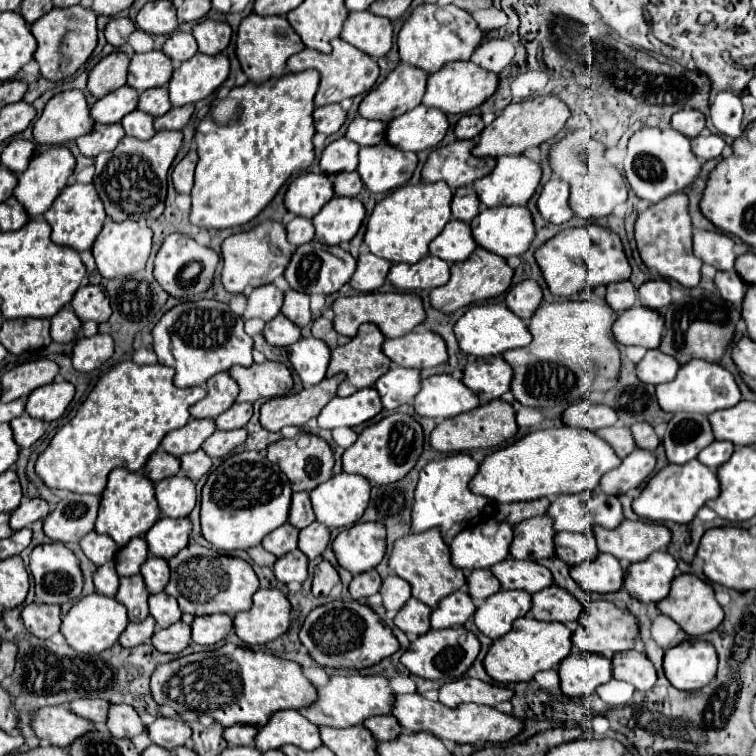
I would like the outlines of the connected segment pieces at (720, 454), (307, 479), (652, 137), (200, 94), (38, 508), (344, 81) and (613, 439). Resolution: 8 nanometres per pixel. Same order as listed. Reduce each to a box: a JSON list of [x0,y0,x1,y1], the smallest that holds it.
[[698,441,734,469],[266,435,334,493],[624,127,702,203],[168,53,230,107],[10,497,50,531],[288,39,378,107],[596,425,636,459]]

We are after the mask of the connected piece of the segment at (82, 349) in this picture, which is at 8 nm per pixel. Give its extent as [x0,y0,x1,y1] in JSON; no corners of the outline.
[72,333,114,371]

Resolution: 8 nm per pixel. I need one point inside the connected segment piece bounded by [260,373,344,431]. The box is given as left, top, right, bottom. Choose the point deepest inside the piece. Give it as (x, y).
(296, 409)

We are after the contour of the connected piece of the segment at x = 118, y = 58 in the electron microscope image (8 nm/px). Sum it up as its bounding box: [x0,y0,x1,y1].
[88,51,130,97]

